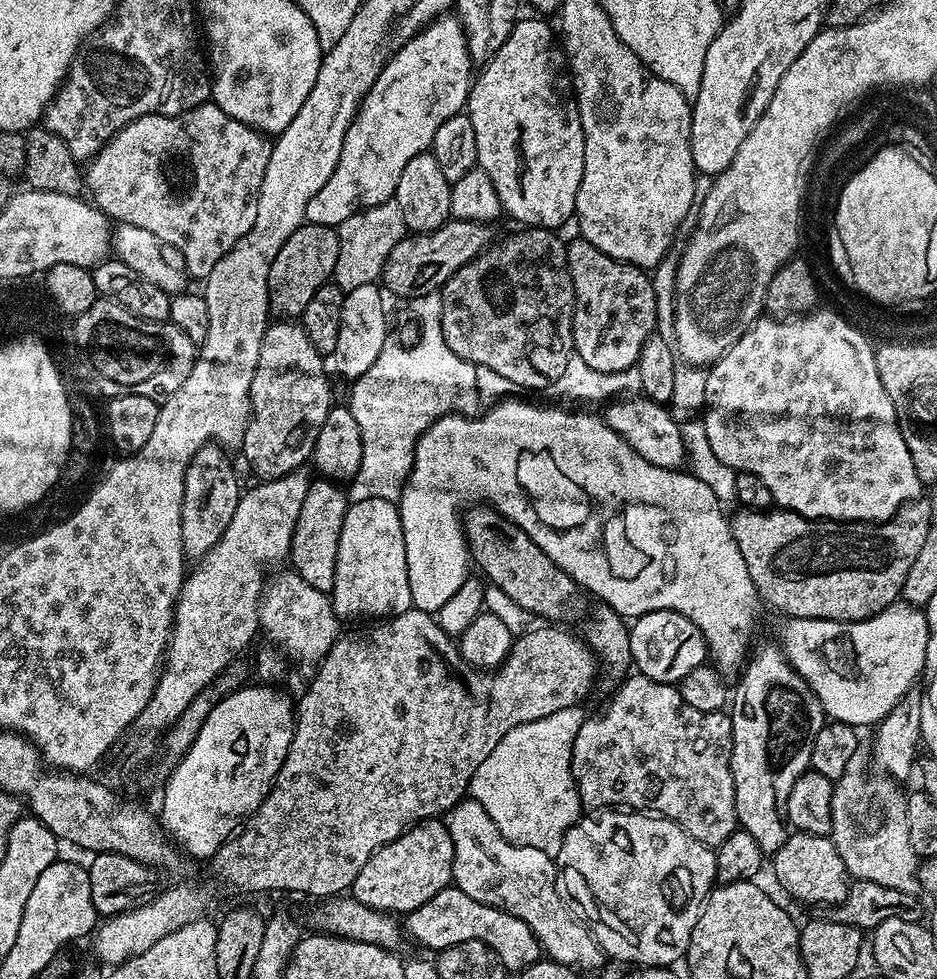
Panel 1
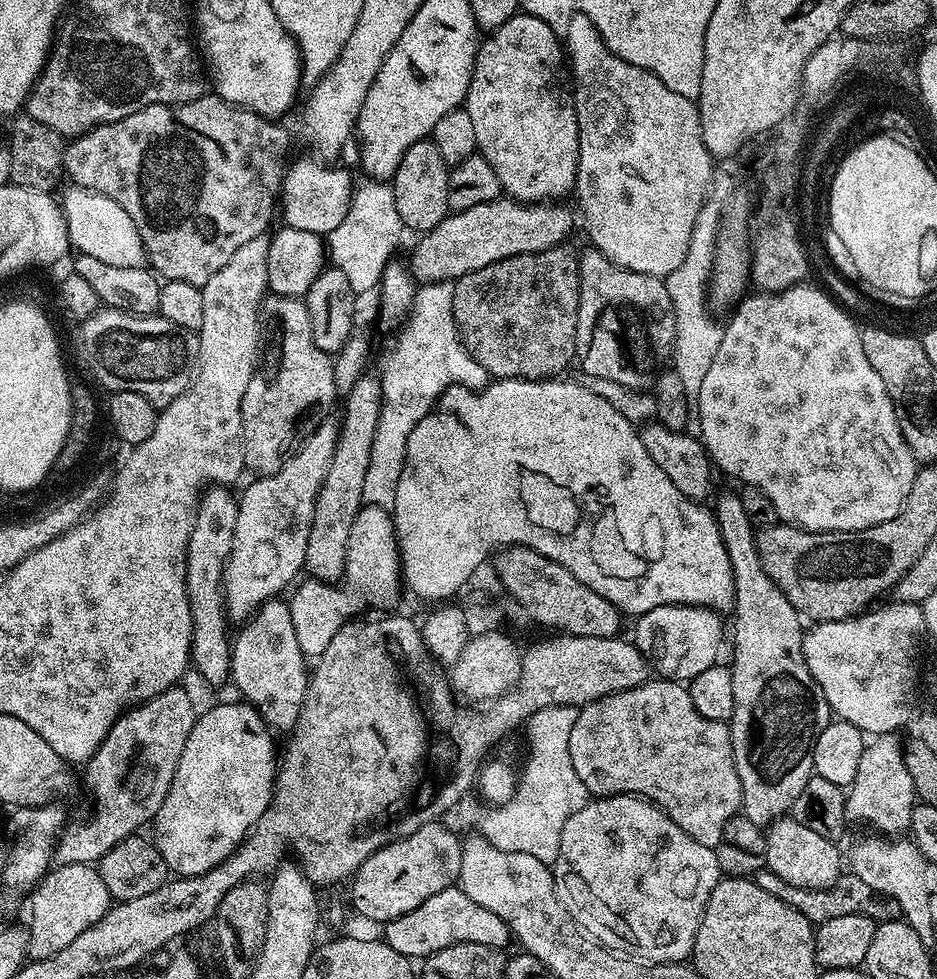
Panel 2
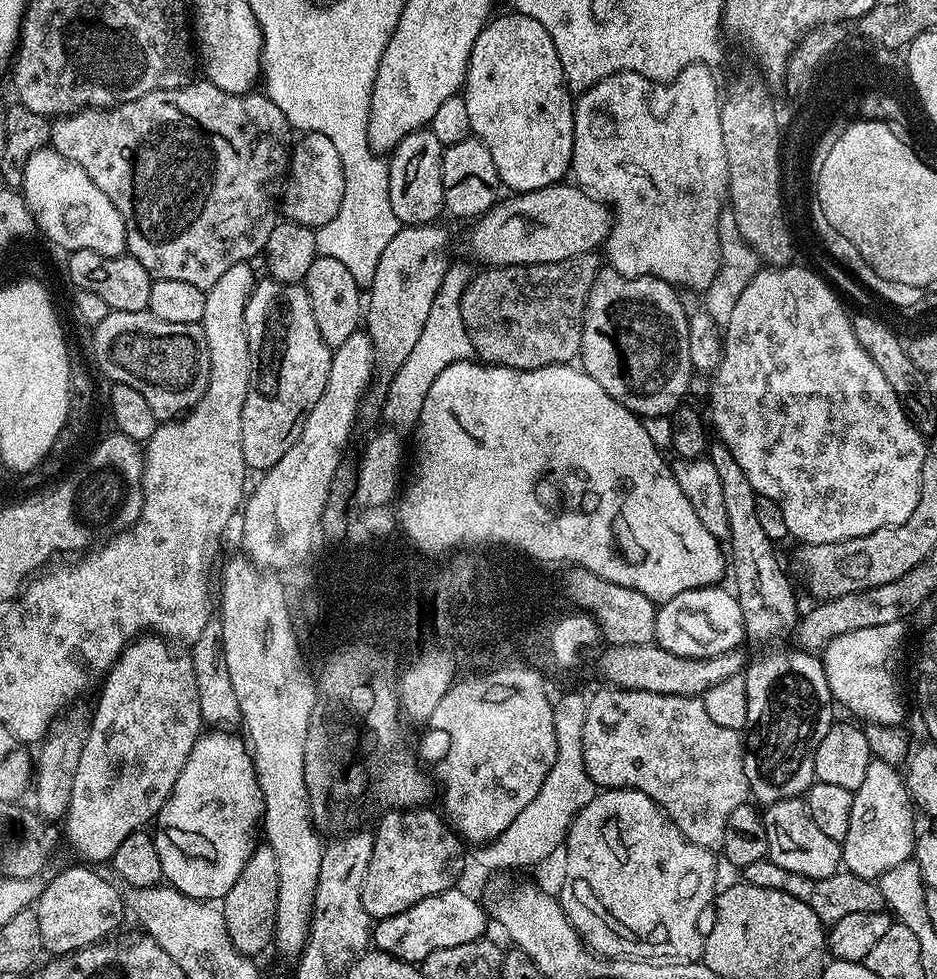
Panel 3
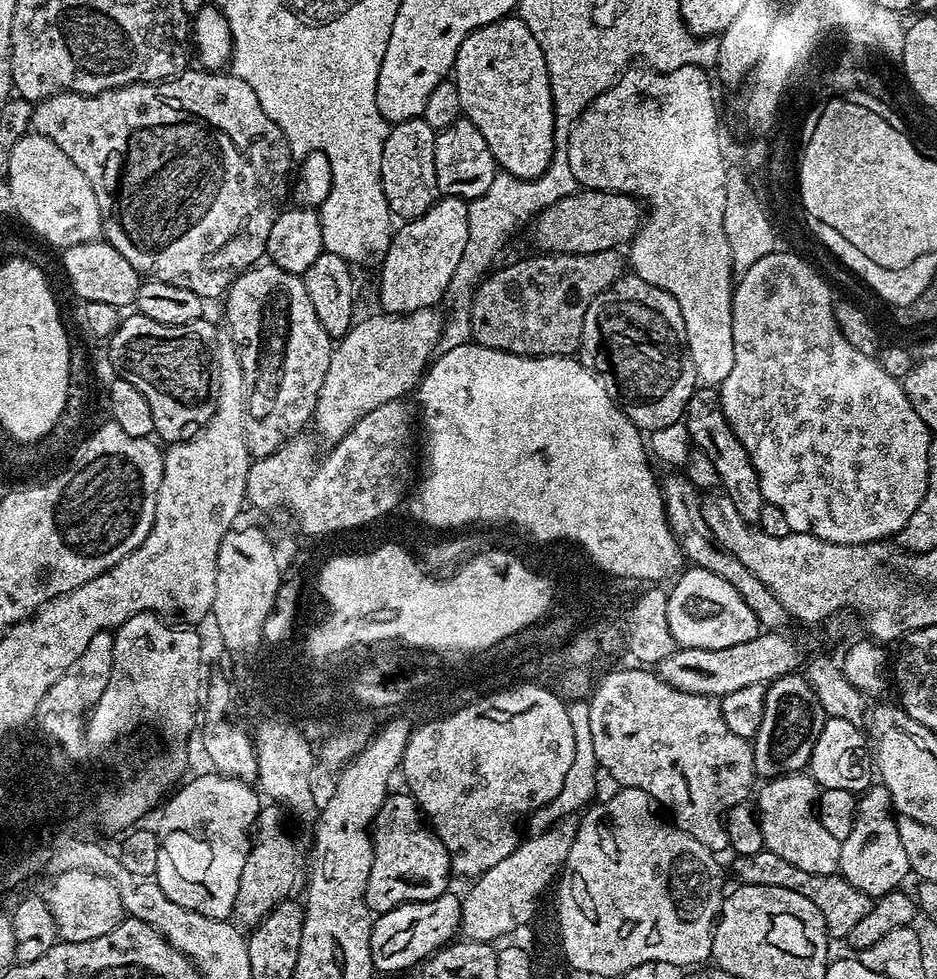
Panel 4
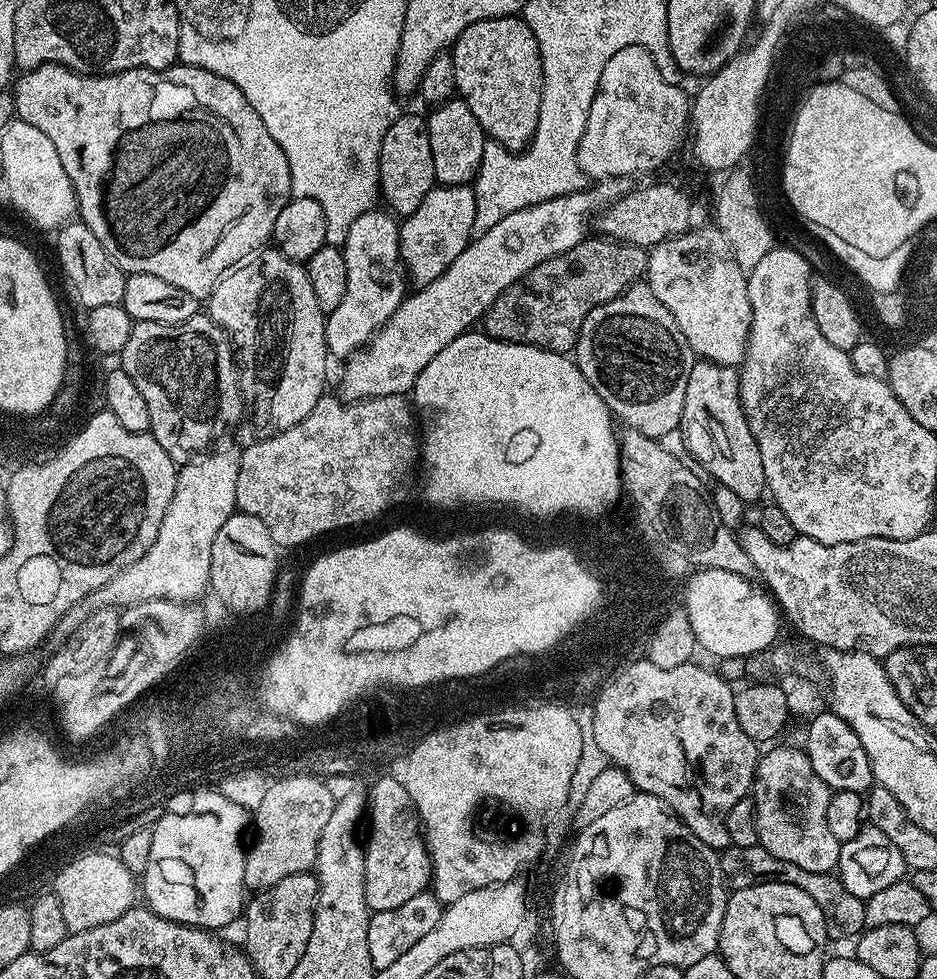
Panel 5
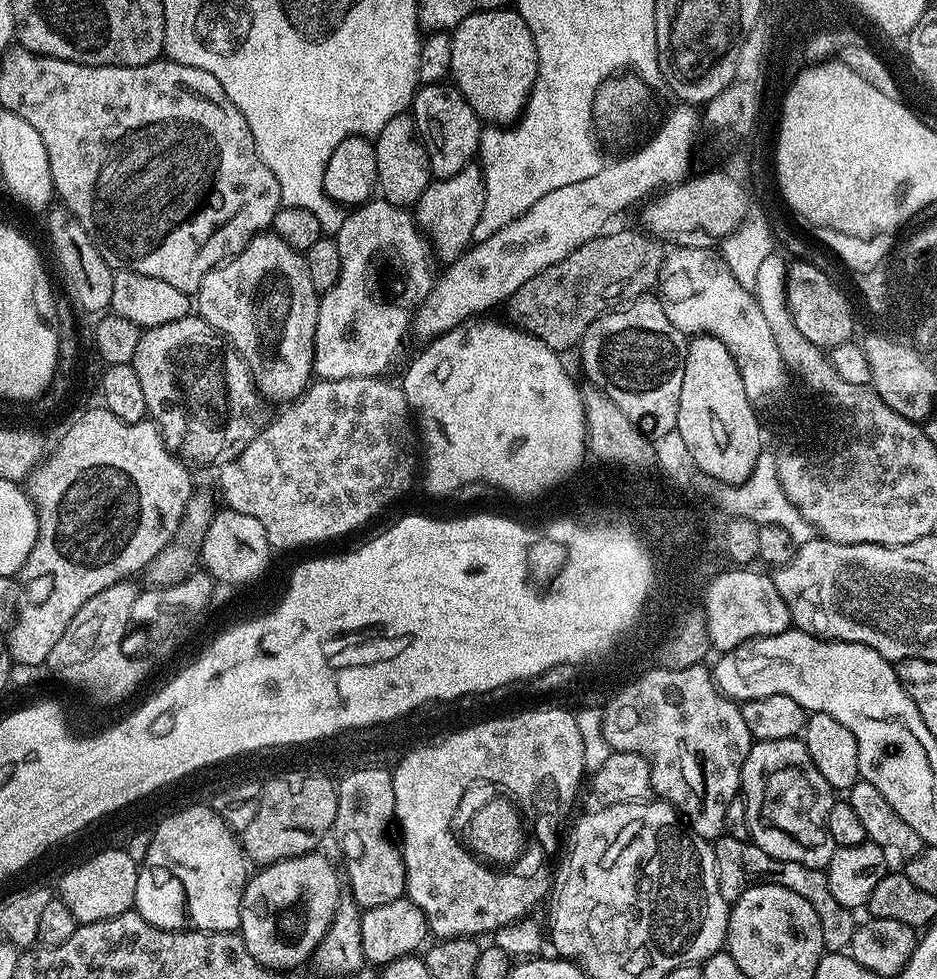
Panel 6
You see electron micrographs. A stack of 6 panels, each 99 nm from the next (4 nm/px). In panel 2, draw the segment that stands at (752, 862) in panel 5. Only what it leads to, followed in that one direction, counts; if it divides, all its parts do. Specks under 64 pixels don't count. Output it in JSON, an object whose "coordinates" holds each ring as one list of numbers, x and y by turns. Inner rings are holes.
{"coordinates":[[767,870,757,872,754,879,758,886,762,886,762,890,766,890,766,894,774,894,774,898,782,898,786,906,794,906,794,910,798,910,798,914,802,914,813,926,830,922,830,918,842,918,842,914,871,916,877,922,894,920,900,916,900,908,894,901,886,896,879,896,877,892,870,890,870,886,866,886,866,882,862,882,862,878,851,874,841,874,834,886,822,890,790,886,790,882,782,882,778,874]]}

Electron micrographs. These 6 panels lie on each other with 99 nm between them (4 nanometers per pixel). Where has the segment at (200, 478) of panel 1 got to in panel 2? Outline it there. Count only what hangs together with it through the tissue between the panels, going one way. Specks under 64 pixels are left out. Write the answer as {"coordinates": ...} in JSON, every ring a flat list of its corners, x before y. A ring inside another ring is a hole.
{"coordinates":[[224,486,205,489,196,508,190,542,187,543,186,588,192,620,191,665,210,684,218,686,231,675,230,622,224,604,223,576,225,562,233,548,239,503]]}

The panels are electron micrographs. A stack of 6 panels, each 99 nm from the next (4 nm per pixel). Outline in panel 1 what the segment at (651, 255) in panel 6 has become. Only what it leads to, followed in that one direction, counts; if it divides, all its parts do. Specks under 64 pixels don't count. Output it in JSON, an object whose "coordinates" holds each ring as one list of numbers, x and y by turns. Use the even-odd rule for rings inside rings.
{"coordinates":[[528,226,523,230,516,231,520,232,506,237,505,240,497,239,489,244,482,254,475,256,466,266,462,266,462,270,458,270,444,283,444,287,439,291,442,298,442,314,440,315,442,334,446,338,446,346,450,346,450,350,454,350,454,354,458,354,458,358,475,364,477,369,489,368,494,375,501,376,502,379,509,380,510,383,517,384,520,388,551,389,558,382,558,378,562,378,562,370,566,370,566,362,574,355,572,319,574,318,576,295,574,294,574,282,570,278,570,270,568,269,568,245,563,239,560,241,556,237,559,235,555,231,547,228]]}

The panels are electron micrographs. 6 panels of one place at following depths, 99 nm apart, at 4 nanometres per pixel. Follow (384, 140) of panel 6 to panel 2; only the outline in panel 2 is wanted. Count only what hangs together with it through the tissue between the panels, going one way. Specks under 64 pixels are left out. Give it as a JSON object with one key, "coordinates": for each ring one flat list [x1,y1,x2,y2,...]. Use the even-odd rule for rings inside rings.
{"coordinates":[[429,138,414,142,406,150,398,170,390,181,394,190,394,202,398,202,398,214,402,218,405,229,416,231,416,234,428,232,444,217,449,215,448,207,448,173,449,165,442,162,442,154,438,154,438,146]]}

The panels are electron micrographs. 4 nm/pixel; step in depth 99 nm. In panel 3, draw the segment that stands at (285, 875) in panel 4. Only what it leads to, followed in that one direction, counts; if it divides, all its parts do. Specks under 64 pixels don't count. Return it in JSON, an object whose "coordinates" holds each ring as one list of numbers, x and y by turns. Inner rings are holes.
{"coordinates":[[262,846,255,849,252,857,220,902,227,932,238,953,249,958,271,945,275,935,277,916,278,878,277,863,273,861,271,849]]}

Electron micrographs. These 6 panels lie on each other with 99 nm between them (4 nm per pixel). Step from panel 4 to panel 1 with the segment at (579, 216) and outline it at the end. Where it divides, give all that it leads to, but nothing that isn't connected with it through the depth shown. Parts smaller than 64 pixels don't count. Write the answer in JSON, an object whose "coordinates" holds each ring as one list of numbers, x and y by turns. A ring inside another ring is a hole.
{"coordinates":[[449,219,448,223,432,232,409,234,390,252,390,258,384,267,382,284,389,292,401,296,405,302,411,302,417,296,439,292,462,266,466,266,478,254,482,254,493,243,491,227,473,220]]}

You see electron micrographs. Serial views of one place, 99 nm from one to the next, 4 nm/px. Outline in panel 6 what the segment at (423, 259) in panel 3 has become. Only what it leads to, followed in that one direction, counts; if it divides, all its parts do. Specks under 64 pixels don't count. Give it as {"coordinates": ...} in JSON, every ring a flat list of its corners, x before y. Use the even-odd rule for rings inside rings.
{"coordinates":[[476,162,467,164,450,178,433,179,432,183,426,186,422,198,418,198,414,205,414,215,420,231,424,233,439,261,457,260,473,243,474,226,478,226,483,201,484,169]]}

